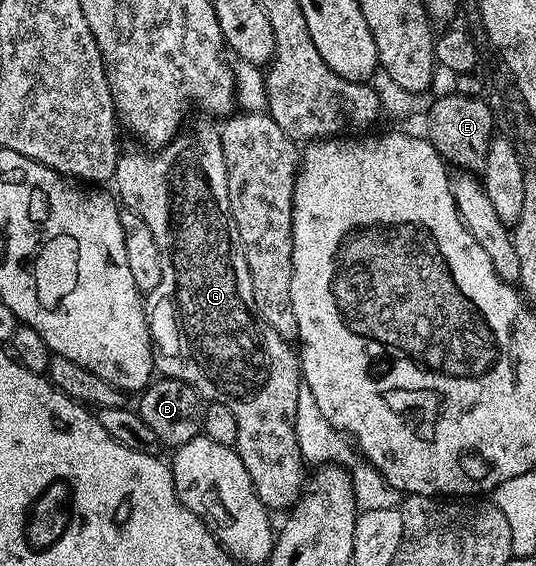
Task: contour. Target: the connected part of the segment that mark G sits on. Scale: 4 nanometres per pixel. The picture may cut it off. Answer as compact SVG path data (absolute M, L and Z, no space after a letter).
M211 120L200 121L193 129L185 128L177 133L171 143L157 148L147 157L144 153L124 153L121 152L116 158L116 176L114 178L115 196L119 204L125 209L132 209L150 227L150 232L154 234L154 239L158 243L158 255L162 255L162 280L158 282L158 287L146 301L146 316L148 319L148 332L152 334L154 346L154 369L160 377L177 377L179 381L190 383L194 391L198 391L205 402L217 401L226 403L230 407L230 412L234 414L234 420L238 422L238 439L234 446L237 455L246 463L246 472L250 475L250 483L254 483L254 491L258 499L270 511L276 509L291 510L292 506L300 500L306 489L306 473L304 468L306 462L304 456L300 454L298 447L298 435L296 434L296 412L298 411L298 391L302 387L302 374L300 371L300 359L297 350L262 315L258 315L256 304L254 303L254 291L250 283L250 271L246 267L246 255L242 251L242 243L238 235L238 227L234 223L234 215L230 211L230 195L228 194L228 180L226 179L226 163L222 155L222 143L220 142L219 128Z

